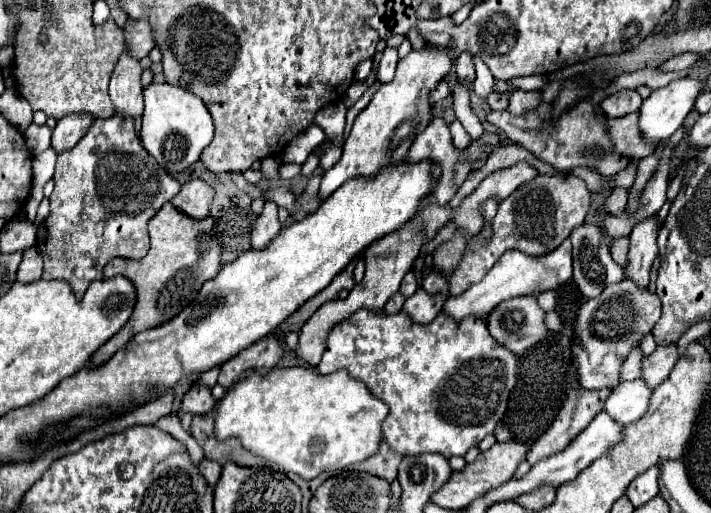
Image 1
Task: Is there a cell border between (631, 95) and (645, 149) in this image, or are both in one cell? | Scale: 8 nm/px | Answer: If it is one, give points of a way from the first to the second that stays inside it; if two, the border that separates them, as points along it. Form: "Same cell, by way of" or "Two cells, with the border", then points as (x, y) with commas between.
Two cells, with the border (605, 117), (619, 118), (620, 116), (627, 116), (632, 112), (639, 111)

